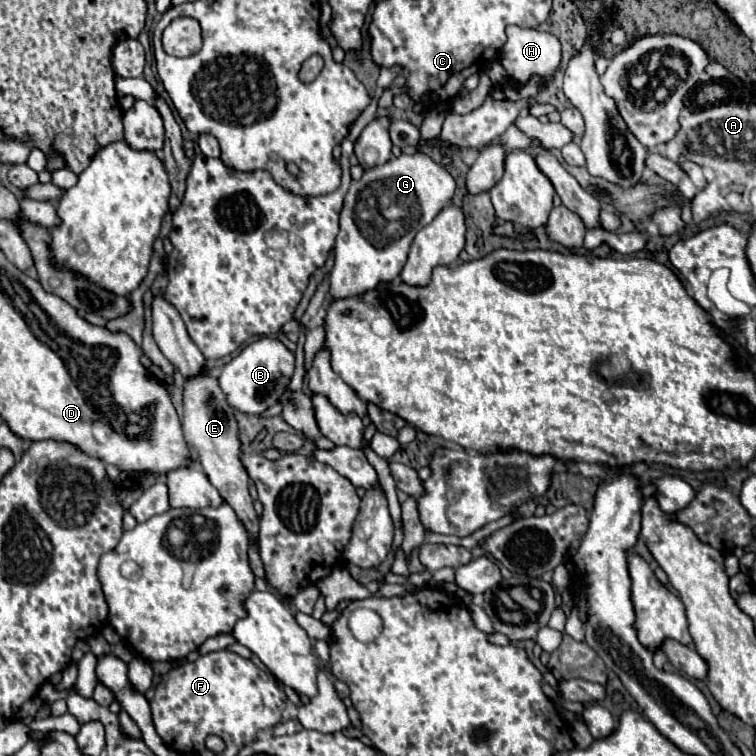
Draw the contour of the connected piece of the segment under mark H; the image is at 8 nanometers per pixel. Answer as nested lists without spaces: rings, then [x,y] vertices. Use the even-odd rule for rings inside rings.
[[[509,27],[507,29],[507,43],[501,49],[501,63],[507,69],[507,73],[521,83],[527,83],[531,75],[541,75],[543,87],[553,83],[555,73],[561,65],[561,43],[555,35],[535,31],[535,29],[521,29],[521,27]]]

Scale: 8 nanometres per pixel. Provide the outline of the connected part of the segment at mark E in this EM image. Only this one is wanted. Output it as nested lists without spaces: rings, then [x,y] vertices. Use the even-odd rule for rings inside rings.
[[[201,375],[201,377],[185,381],[183,403],[185,403],[185,415],[183,415],[185,441],[197,451],[199,463],[203,471],[207,473],[209,481],[217,487],[225,503],[233,507],[239,521],[245,525],[249,533],[249,545],[259,547],[259,517],[253,509],[253,499],[247,489],[249,477],[239,461],[241,449],[239,449],[239,437],[237,437],[237,421],[235,421],[233,409],[225,401],[223,391],[219,389],[217,379],[211,375]]]

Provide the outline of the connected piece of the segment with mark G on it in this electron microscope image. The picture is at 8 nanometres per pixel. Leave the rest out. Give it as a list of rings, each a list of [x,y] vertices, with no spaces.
[[[415,151],[413,155],[401,153],[399,157],[391,157],[379,167],[365,169],[359,181],[351,181],[343,201],[341,231],[335,243],[335,267],[331,271],[331,297],[341,299],[349,295],[361,295],[373,289],[379,281],[393,281],[395,277],[399,277],[403,265],[407,263],[407,253],[413,243],[413,237],[421,227],[433,221],[433,217],[445,207],[445,203],[449,203],[453,193],[455,179],[451,177],[451,173],[439,163],[431,161],[421,151]]]

